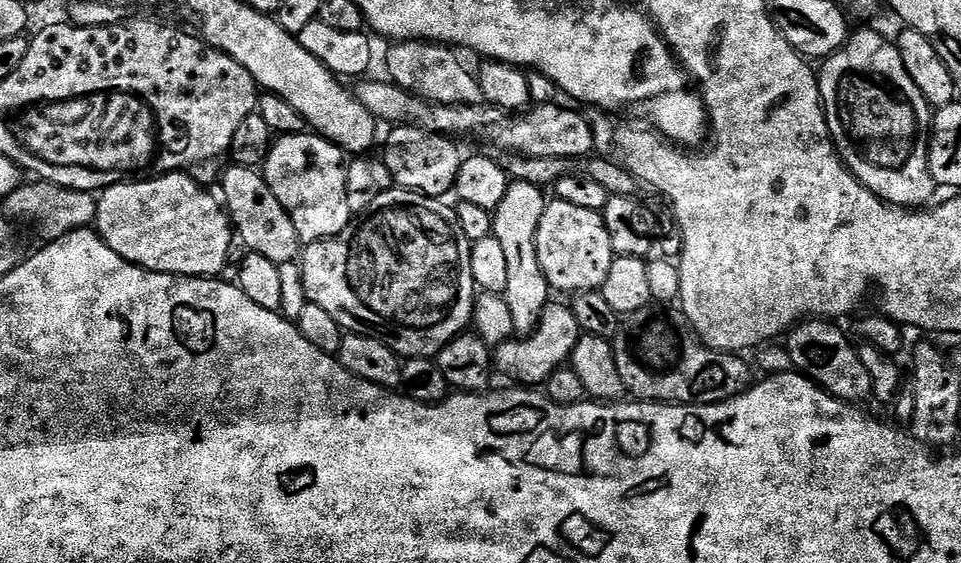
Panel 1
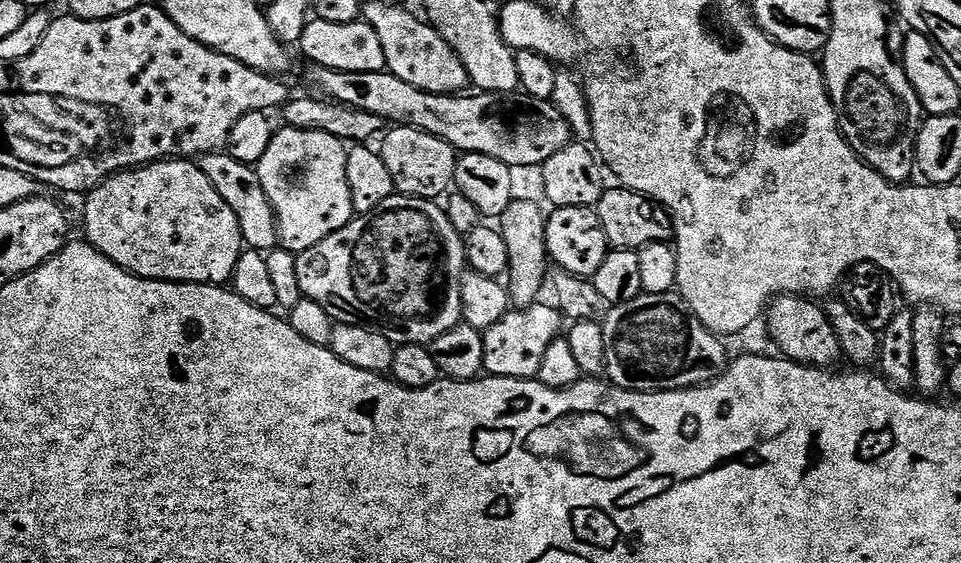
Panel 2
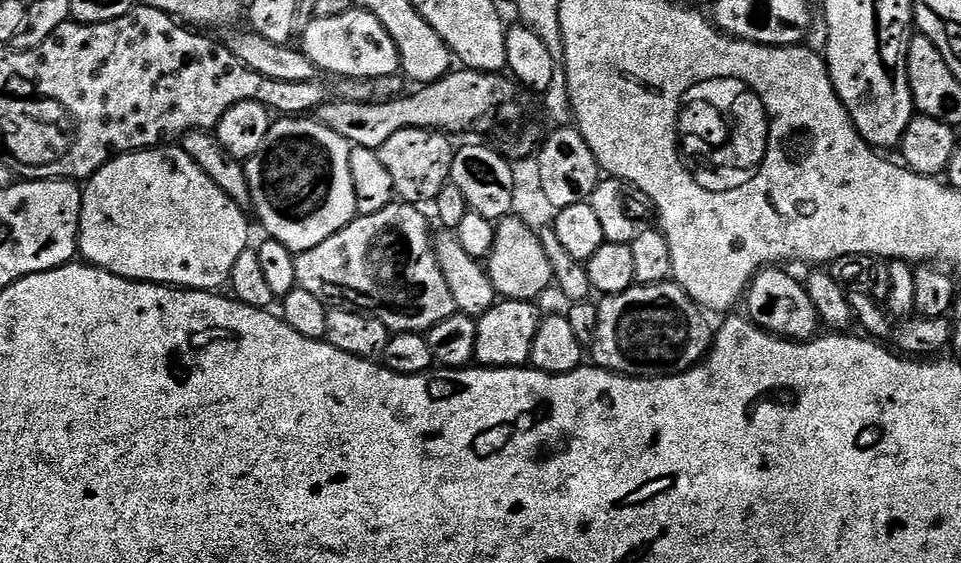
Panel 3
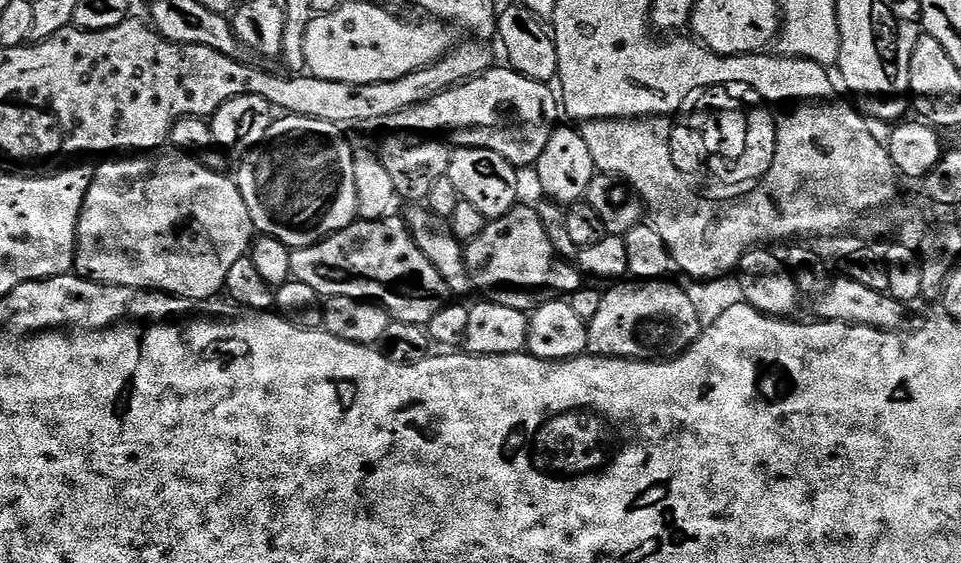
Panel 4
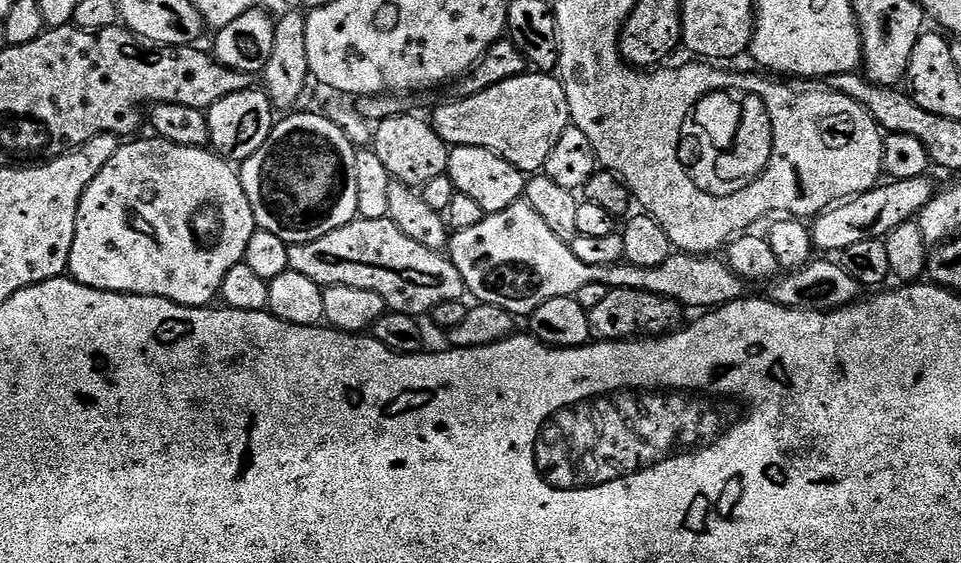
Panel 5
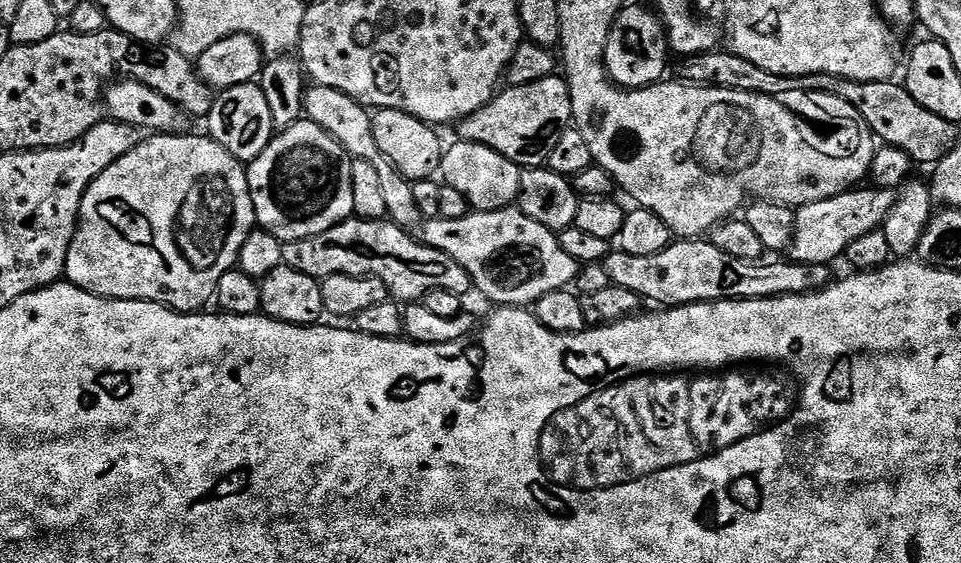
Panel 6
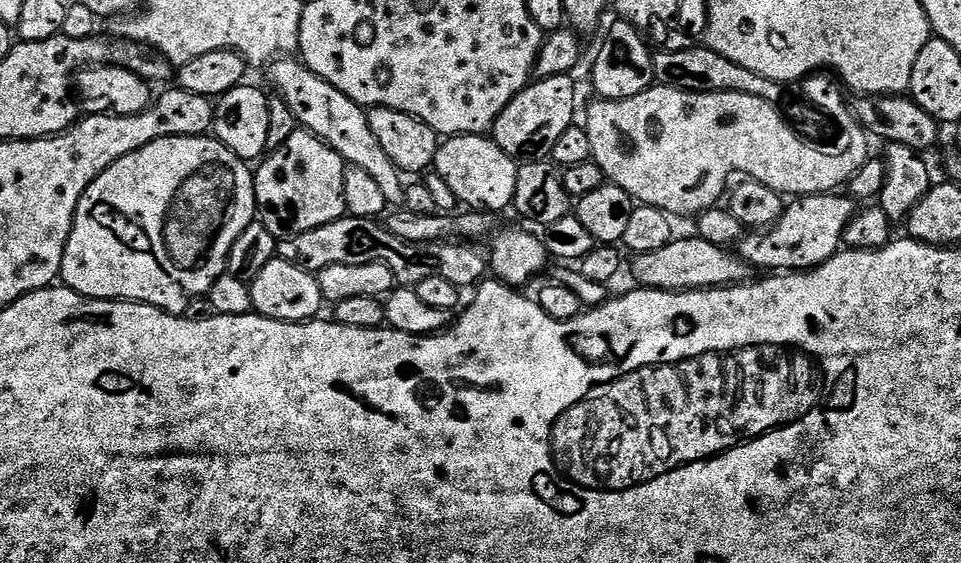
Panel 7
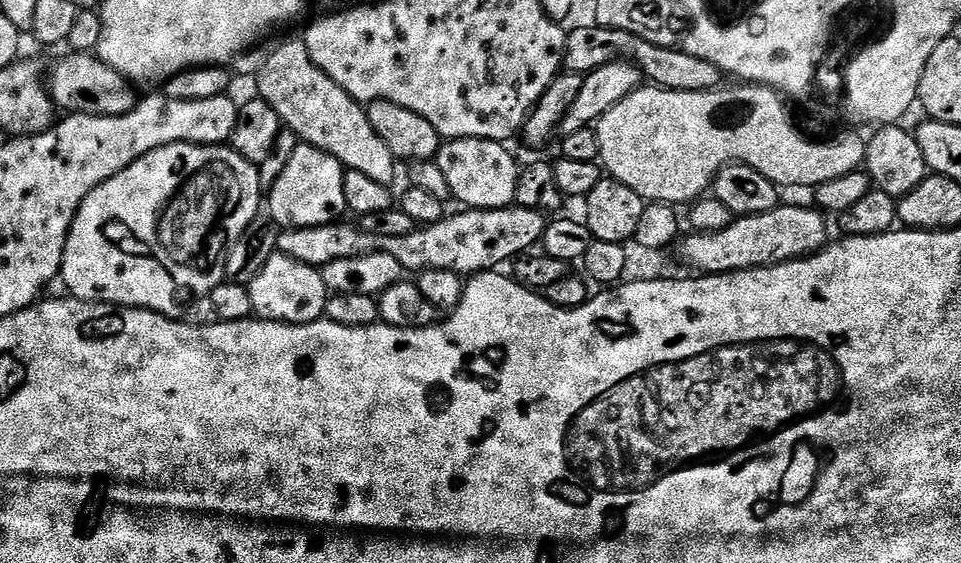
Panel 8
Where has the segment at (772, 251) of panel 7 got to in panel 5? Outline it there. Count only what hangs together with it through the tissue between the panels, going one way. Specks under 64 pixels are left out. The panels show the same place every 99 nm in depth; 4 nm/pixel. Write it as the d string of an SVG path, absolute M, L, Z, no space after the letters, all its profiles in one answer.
M925 174L918 178L881 182L869 192L861 192L858 196L833 204L811 221L813 245L819 251L820 248L824 251L821 253L839 254L850 246L858 246L858 242L886 237L898 226L915 221L922 206L926 206L926 202L930 202L930 198L934 198L938 191L938 184L930 177Z

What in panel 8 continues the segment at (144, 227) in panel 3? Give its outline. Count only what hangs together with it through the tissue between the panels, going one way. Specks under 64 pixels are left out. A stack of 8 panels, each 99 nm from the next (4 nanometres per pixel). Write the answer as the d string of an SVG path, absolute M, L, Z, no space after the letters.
M167 144L161 148L150 150L142 158L138 158L126 170L110 178L105 184L100 184L84 199L72 220L72 228L68 232L68 241L64 247L64 257L60 263L60 276L69 288L71 295L77 300L89 300L95 304L118 304L121 308L147 308L149 312L161 312L163 316L173 318L183 317L184 304L192 300L192 296L207 297L222 282L222 261L230 243L230 237L242 230L252 220L257 219L262 208L262 185L260 170L257 165L242 158L231 146L214 144Z

